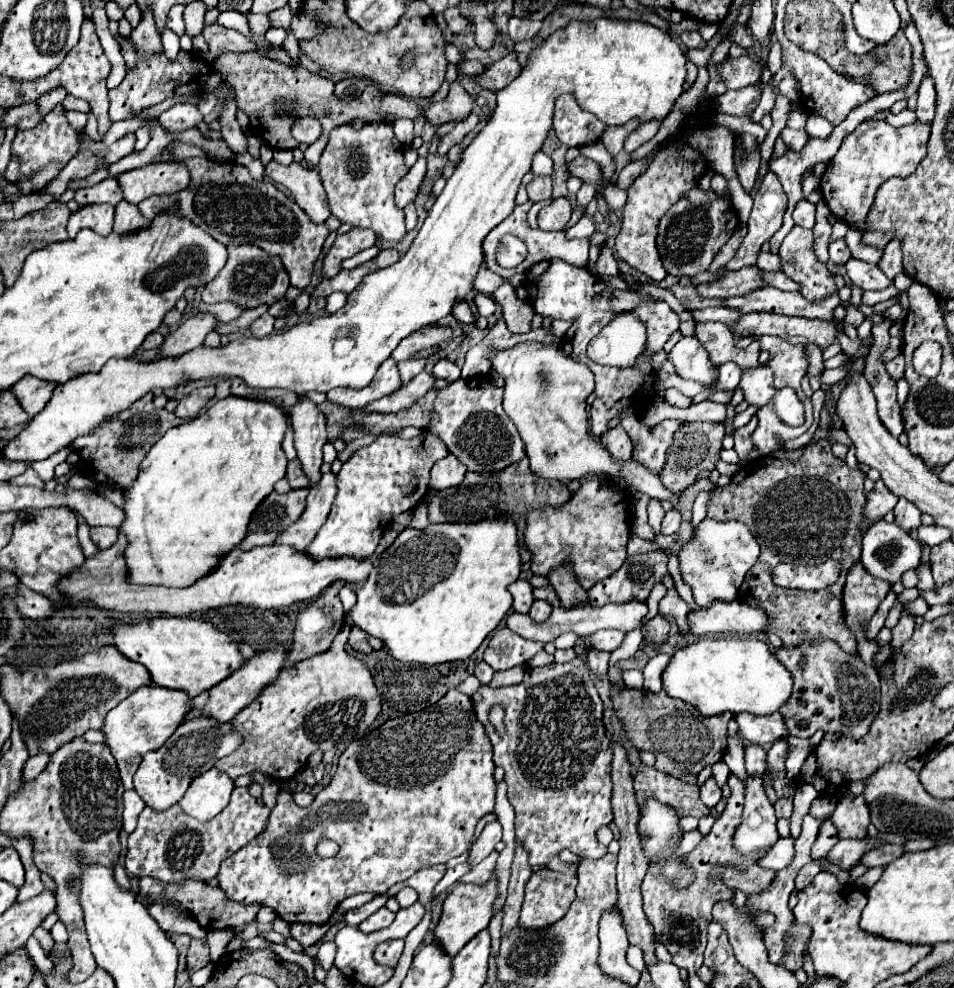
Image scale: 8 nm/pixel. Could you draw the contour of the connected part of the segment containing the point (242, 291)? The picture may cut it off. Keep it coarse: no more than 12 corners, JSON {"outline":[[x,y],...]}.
{"outline":[[228,246],[204,302],[274,304],[290,286],[278,256]]}

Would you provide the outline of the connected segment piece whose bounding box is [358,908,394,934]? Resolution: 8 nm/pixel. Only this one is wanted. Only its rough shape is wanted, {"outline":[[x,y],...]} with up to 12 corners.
{"outline":[[388,908],[376,910],[358,928],[370,934],[394,920]]}

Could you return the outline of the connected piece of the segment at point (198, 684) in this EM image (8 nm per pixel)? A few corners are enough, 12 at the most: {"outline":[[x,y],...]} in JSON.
{"outline":[[112,620],[152,682],[198,696],[244,662],[214,624]]}

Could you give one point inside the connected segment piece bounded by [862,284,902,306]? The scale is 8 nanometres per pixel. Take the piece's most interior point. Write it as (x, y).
(870, 298)

